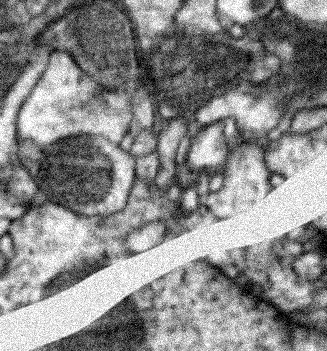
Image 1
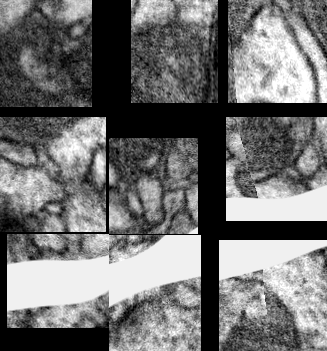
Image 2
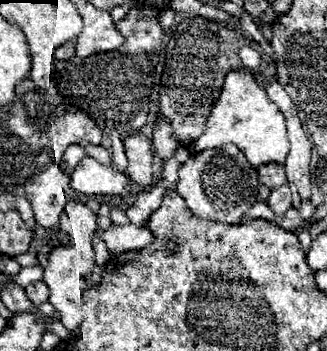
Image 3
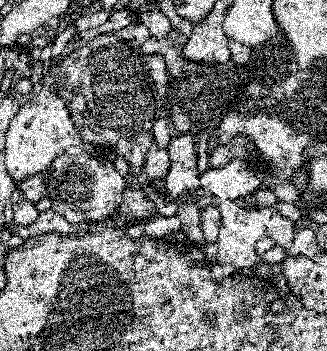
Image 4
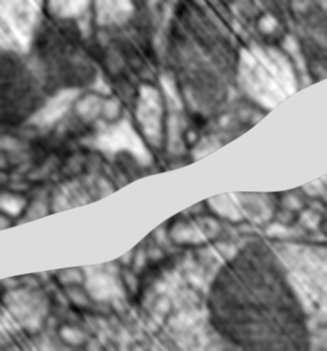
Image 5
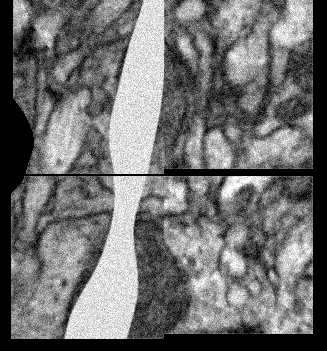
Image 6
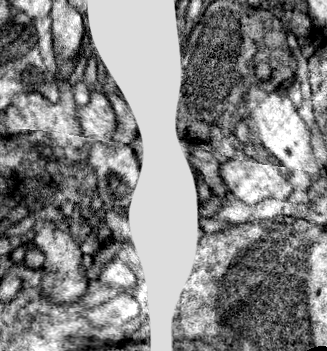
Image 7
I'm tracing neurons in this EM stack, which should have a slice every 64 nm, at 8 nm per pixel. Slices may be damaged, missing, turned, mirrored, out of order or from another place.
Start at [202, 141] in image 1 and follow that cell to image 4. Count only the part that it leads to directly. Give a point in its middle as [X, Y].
[239, 178]

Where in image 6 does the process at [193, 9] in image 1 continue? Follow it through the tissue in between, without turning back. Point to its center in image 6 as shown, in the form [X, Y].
[245, 58]

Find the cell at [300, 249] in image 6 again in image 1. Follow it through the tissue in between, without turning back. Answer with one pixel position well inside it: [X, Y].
[245, 184]

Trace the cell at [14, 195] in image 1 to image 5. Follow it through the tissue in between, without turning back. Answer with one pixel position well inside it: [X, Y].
[310, 219]

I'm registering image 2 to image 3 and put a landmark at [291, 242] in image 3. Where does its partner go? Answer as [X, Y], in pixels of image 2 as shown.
[318, 263]

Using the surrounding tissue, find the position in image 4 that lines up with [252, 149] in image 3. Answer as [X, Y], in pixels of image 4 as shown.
[43, 156]

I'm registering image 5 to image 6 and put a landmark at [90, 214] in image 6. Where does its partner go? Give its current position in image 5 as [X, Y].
[288, 240]

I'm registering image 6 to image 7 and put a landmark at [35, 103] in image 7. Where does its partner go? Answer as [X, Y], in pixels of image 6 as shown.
[283, 136]

